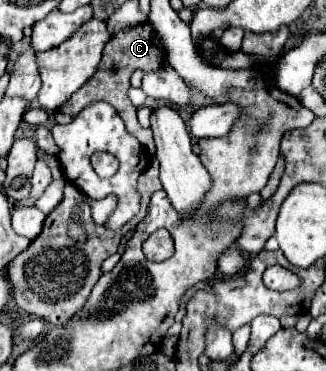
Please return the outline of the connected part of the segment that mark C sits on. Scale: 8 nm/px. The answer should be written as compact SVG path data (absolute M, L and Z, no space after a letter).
M146 21L146 23L140 23L140 25L136 25L136 27L120 29L120 31L106 43L96 73L84 84L88 89L88 103L96 103L96 101L106 101L106 103L110 103L110 105L118 111L118 115L124 119L126 130L136 137L141 145L146 147L146 150L151 156L155 154L156 150L153 133L151 129L143 128L140 123L138 123L136 107L134 107L132 101L128 99L128 89L130 89L130 77L132 77L132 73L134 73L136 69L142 69L144 73L152 73L152 71L156 71L156 69L160 69L160 67L164 65L164 57L166 57L164 45L162 45L158 33L152 29L152 25L150 25L148 21Z

